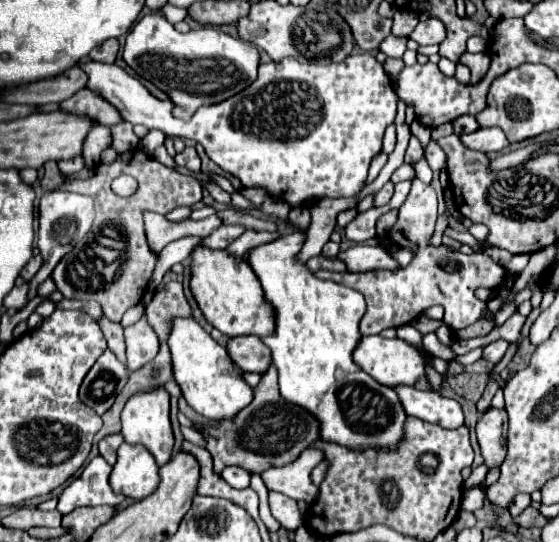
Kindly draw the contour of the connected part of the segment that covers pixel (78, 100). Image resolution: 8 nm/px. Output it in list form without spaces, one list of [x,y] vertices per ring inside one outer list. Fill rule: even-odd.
[[[88,87],[80,89],[68,101],[64,101],[62,109],[70,111],[70,113],[84,113],[84,115],[96,119],[98,123],[102,123],[106,127],[114,127],[114,125],[124,121],[120,117],[120,113],[116,109],[112,109],[112,105],[100,93],[88,89]]]

